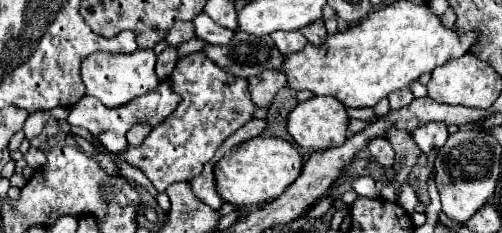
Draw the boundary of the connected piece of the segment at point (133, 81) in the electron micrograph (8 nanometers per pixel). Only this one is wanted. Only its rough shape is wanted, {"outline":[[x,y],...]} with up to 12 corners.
{"outline":[[152,50],[94,52],[80,66],[86,94],[128,104],[158,86]]}

